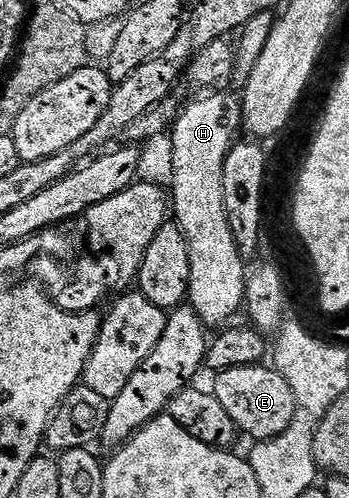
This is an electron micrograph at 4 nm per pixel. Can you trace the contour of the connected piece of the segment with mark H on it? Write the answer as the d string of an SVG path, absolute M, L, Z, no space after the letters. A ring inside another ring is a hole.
M216 92L213 96L204 96L201 100L196 100L188 109L186 107L177 115L174 123L174 127L171 129L171 136L174 142L174 164L173 164L173 176L170 183L170 200L174 205L174 220L179 224L181 230L184 232L185 238L188 240L189 246L189 262L192 266L192 273L189 276L189 288L187 299L190 301L190 307L200 316L205 325L212 326L212 324L222 324L220 326L227 325L232 315L236 311L245 307L245 292L248 286L248 276L246 275L246 268L244 270L244 260L242 257L242 251L236 242L236 236L231 230L230 218L227 217L226 210L226 190L223 189L223 168L226 166L226 158L228 152L231 150L233 144L238 140L238 135L241 131L244 122L244 105L239 95L231 96L228 92Z

